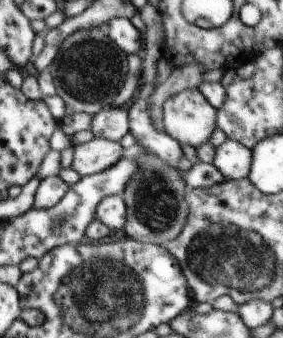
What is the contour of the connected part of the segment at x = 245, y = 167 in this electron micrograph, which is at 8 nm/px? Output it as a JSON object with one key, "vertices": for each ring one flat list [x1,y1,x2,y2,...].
{"vertices":[[227,138,216,147,212,164,221,171,225,180,239,180,248,177,252,159,252,150]]}

